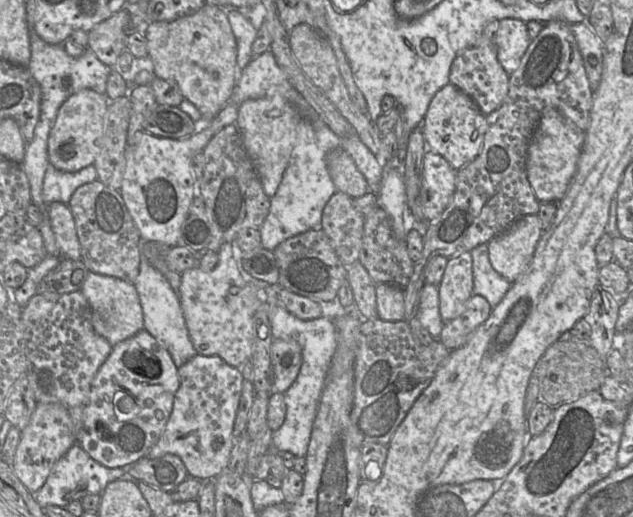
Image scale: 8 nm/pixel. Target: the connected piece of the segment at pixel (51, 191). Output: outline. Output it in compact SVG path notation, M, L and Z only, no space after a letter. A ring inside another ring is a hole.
M49 164L44 176L42 199L46 205L52 202L68 205L72 194L79 186L91 183L97 178L94 165L89 165L76 172L65 172Z

